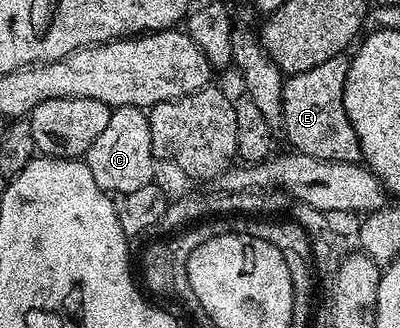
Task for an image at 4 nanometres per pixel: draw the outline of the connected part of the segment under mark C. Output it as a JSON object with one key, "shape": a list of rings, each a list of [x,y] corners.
{"shape":[[[141,108],[114,109],[109,118],[109,126],[105,126],[105,130],[101,130],[101,135],[97,137],[97,142],[93,142],[93,146],[87,152],[85,163],[89,166],[97,186],[101,186],[104,192],[108,194],[132,192],[133,190],[138,190],[141,186],[152,183],[156,179],[155,167],[157,167],[157,161],[153,154],[147,117],[148,113]]]}

